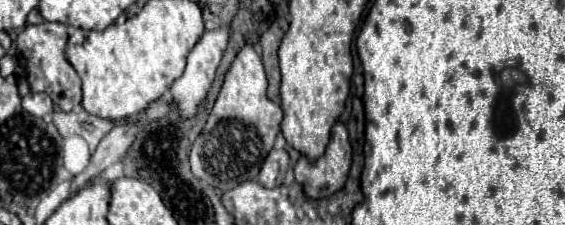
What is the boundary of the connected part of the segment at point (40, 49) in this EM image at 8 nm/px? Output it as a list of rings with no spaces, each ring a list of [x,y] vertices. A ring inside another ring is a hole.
[[[42,22],[38,26],[28,24],[16,40],[16,46],[26,60],[27,81],[30,92],[44,92],[52,98],[52,102],[62,110],[70,112],[74,106],[82,102],[80,78],[72,64],[66,58],[66,42],[68,42],[68,26],[58,22]]]

